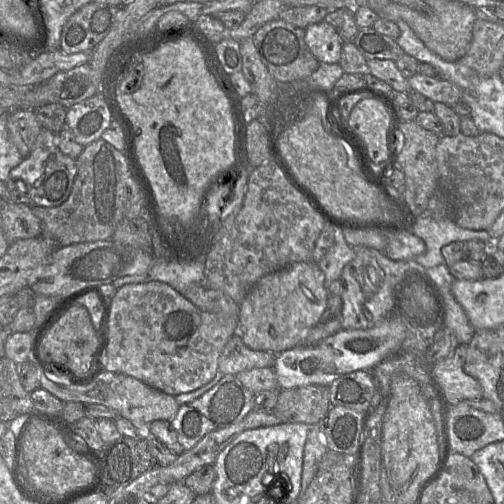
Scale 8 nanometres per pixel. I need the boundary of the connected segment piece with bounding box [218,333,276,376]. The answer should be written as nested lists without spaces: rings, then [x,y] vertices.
[[[234,334],[225,345],[219,357],[219,370],[224,375],[237,375],[252,368],[272,368],[274,355],[268,351],[248,348],[239,334]]]

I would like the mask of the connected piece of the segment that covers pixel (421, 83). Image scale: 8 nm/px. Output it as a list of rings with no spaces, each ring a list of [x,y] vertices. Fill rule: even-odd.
[[[417,73],[408,78],[412,91],[419,92],[434,103],[454,105],[461,101],[462,91],[452,82],[441,77],[429,77]]]

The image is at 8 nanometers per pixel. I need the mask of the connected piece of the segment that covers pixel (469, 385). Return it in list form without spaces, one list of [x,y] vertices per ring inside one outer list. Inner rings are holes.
[[[459,344],[449,357],[431,365],[428,373],[448,405],[483,398],[480,383],[464,371],[467,345]]]

